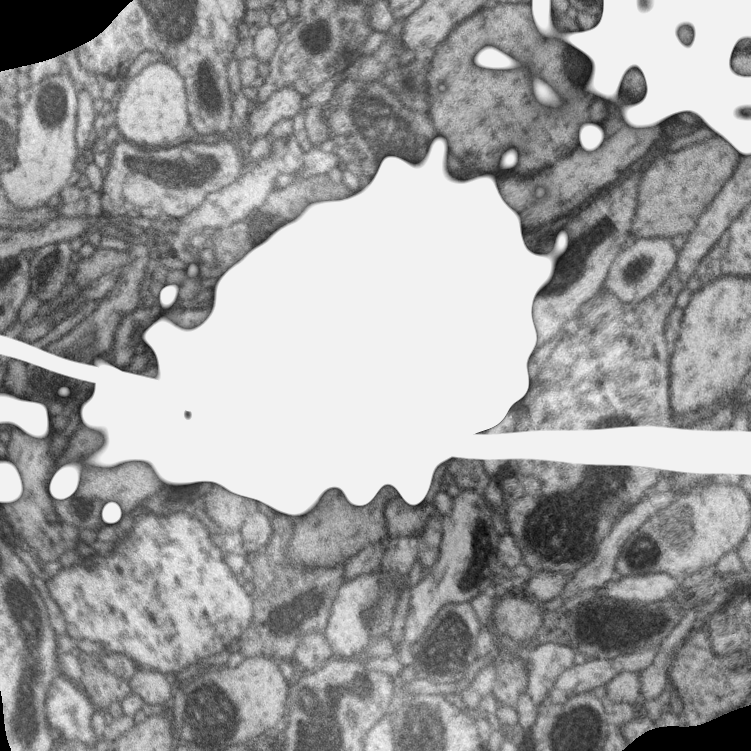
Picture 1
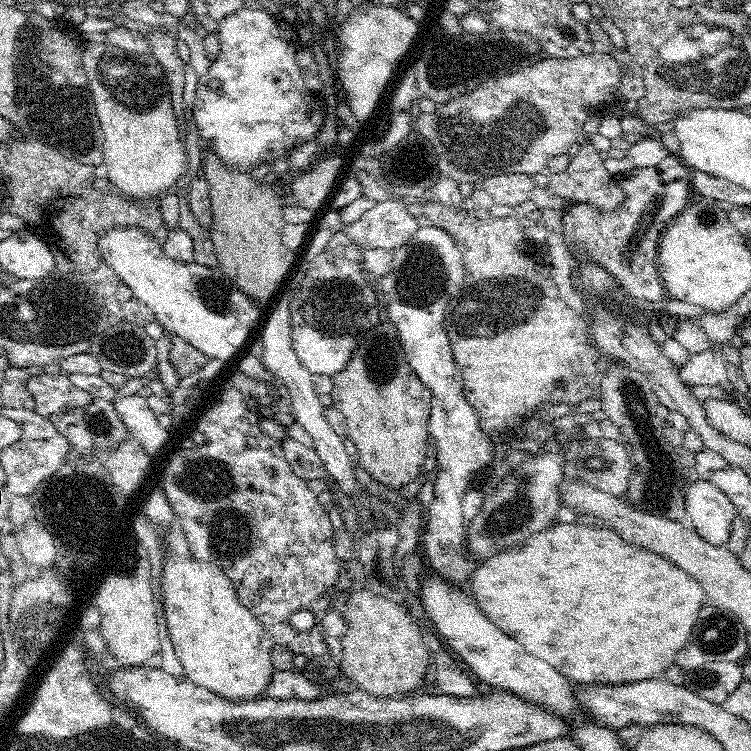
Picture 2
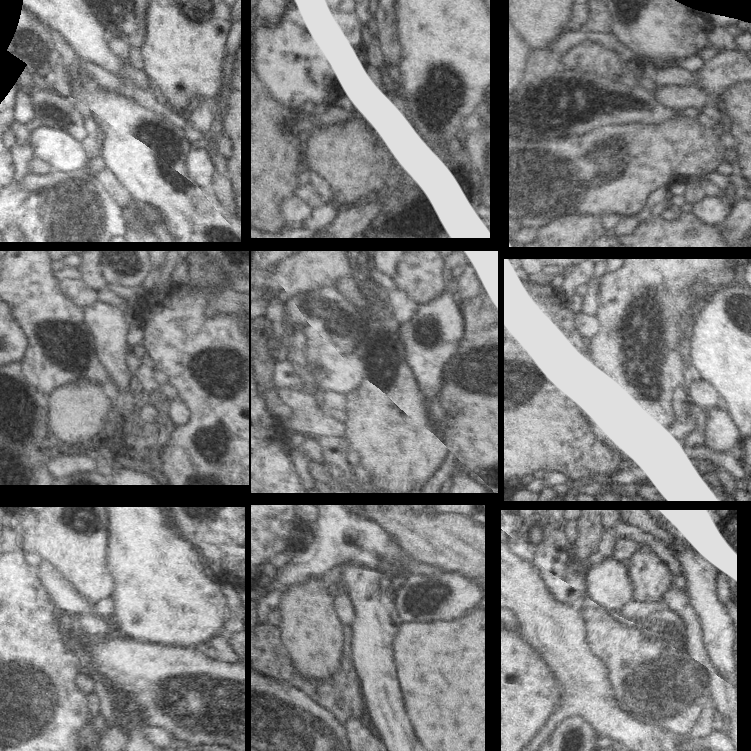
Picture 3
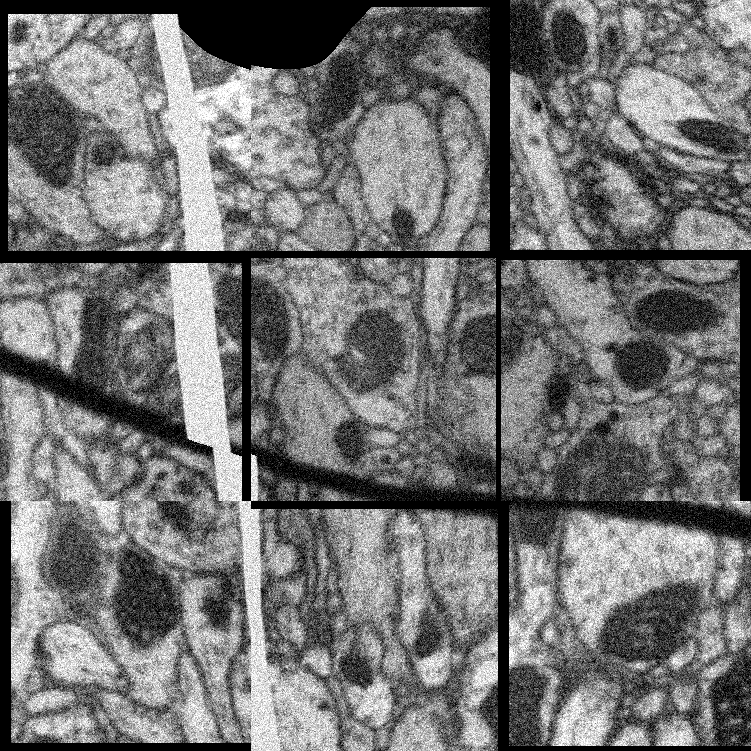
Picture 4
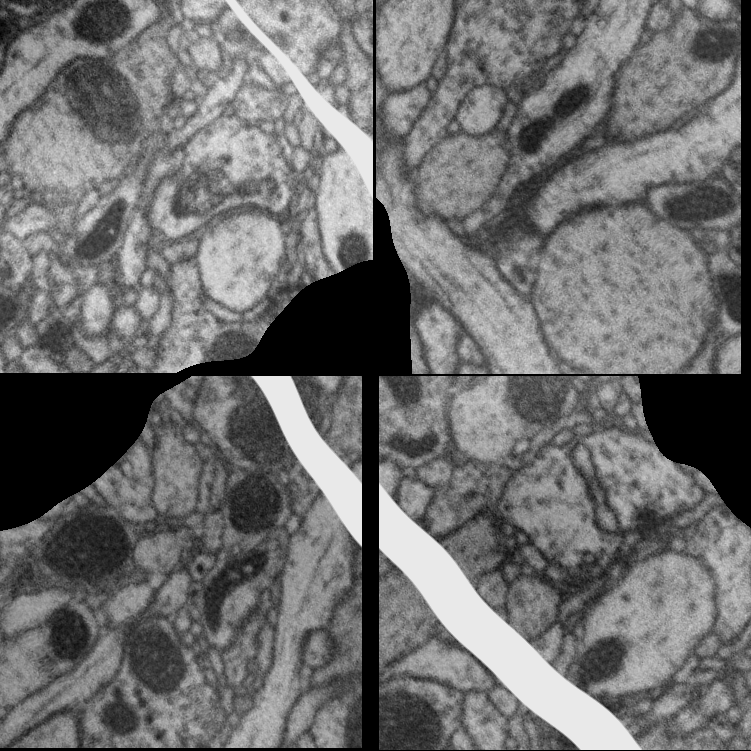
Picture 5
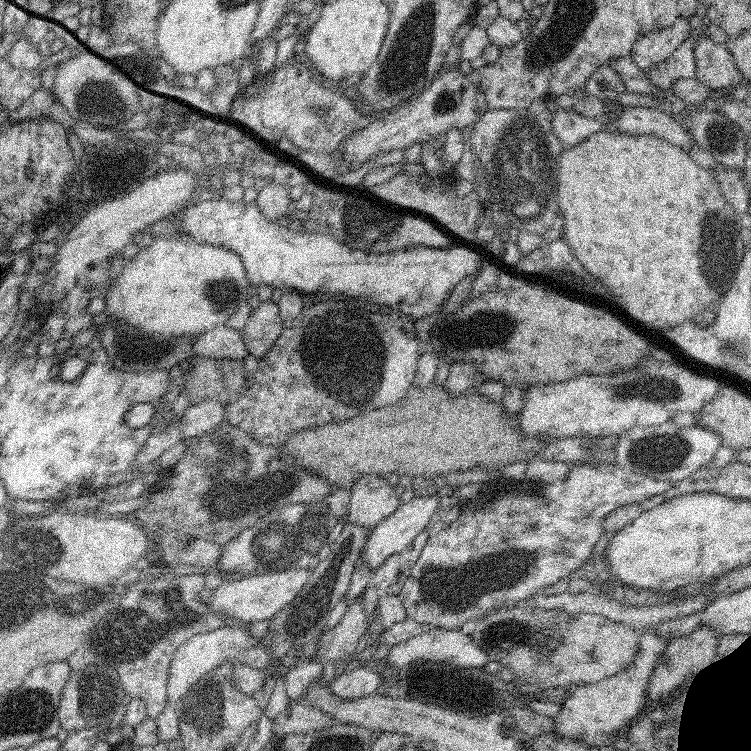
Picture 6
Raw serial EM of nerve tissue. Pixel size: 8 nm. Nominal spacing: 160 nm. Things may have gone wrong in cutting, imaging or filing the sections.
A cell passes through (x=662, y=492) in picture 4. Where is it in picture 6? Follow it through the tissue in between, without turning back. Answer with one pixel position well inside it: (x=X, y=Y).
(x=569, y=126)

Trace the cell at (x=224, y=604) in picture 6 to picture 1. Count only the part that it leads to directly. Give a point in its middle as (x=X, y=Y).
(x=468, y=560)

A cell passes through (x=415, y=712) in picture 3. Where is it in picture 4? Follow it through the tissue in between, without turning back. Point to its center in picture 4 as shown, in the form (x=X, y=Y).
(x=640, y=533)

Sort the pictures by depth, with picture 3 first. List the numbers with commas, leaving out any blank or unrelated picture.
3, 2, 5, 1, 6, 4

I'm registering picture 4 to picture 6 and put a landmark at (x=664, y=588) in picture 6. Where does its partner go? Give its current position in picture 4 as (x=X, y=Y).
(x=227, y=699)

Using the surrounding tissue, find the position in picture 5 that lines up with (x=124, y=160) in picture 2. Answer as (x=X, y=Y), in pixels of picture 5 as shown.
(x=475, y=400)

